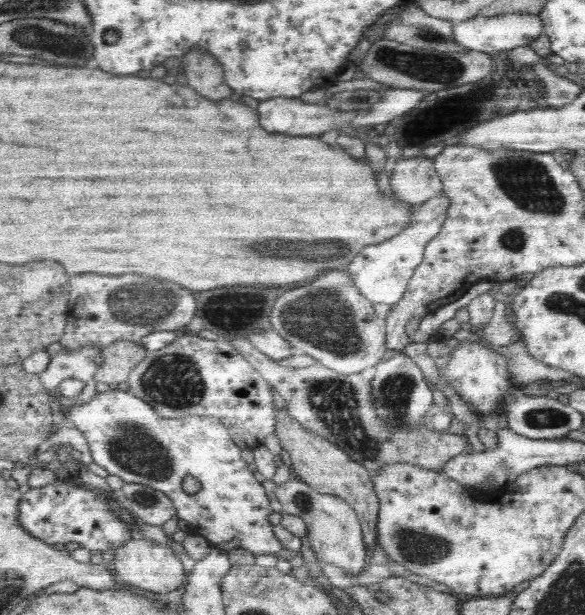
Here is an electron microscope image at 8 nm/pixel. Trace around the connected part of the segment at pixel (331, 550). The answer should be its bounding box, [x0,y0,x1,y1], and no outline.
[275,477,370,575]

